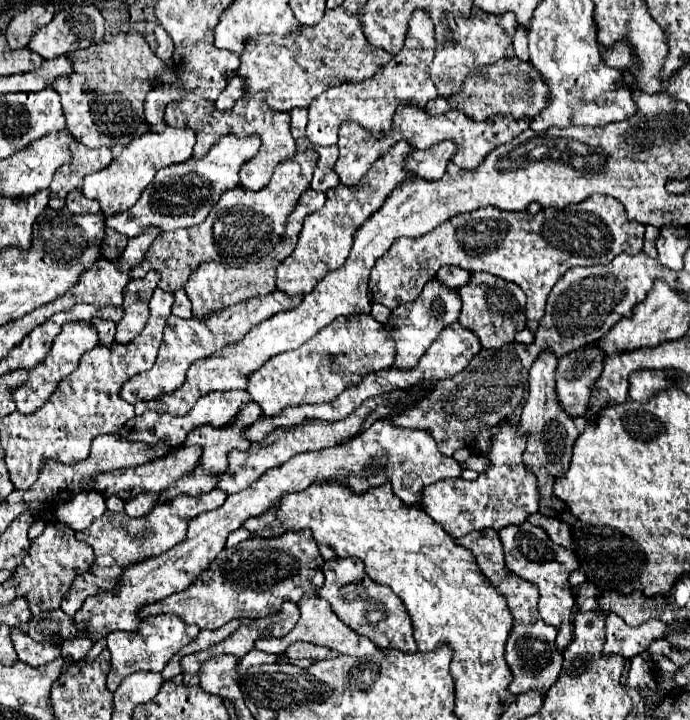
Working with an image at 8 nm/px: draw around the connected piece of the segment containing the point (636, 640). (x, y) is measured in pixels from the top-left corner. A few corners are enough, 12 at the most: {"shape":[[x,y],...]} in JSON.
{"shape":[[606,618],[604,654],[634,658],[654,640],[666,638],[666,624],[648,620],[626,626]]}

